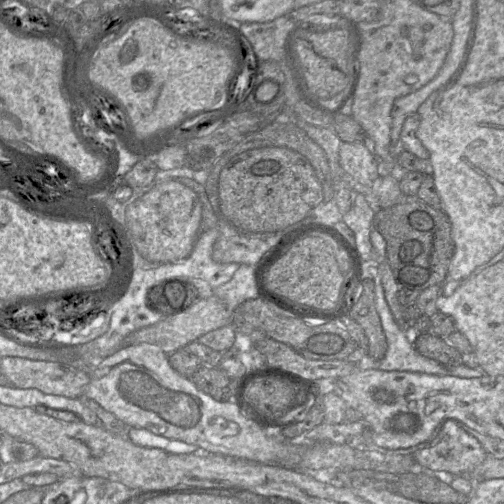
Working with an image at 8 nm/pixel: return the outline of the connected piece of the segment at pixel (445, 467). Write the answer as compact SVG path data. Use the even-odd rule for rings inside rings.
M445 419L437 427L437 438L432 446L420 449L412 457L418 466L434 471L444 471L453 475L468 474L473 468L481 464L487 453L478 440L468 433L464 427L453 419Z

